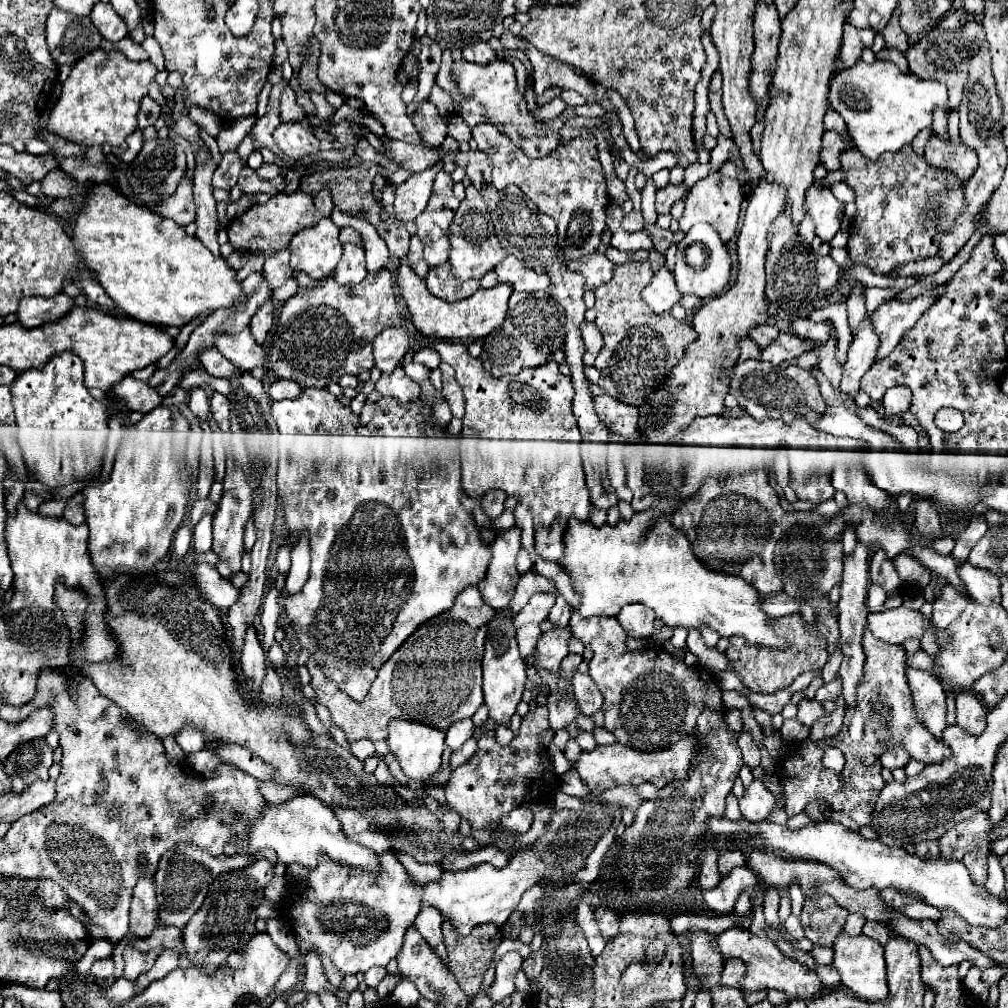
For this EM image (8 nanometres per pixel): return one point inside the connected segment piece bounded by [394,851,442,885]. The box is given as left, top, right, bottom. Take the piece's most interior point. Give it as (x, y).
(422, 872)

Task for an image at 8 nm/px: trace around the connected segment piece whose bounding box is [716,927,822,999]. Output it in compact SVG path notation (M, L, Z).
M734 927L734 929L728 929L728 931L720 933L720 935L716 935L716 943L718 943L720 953L722 953L724 959L738 957L738 959L746 961L748 973L746 973L746 977L740 981L740 989L744 989L744 991L778 989L778 991L784 991L790 999L798 999L798 997L802 997L802 999L812 999L816 993L822 991L822 981L818 979L818 975L816 975L812 969L800 965L800 963L794 961L794 959L784 957L784 955L778 951L778 947L776 947L772 941L764 939L764 937L756 937L756 935L752 935L750 931L746 931L746 929Z

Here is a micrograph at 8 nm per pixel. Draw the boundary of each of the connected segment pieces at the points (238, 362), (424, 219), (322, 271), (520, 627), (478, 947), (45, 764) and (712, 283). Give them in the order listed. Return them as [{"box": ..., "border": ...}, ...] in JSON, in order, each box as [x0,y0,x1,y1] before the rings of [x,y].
[{"box":[216,329,266,371],"border":[[[244,329],[234,337],[218,335],[216,349],[224,357],[228,357],[230,363],[234,363],[238,369],[244,369],[244,371],[252,371],[254,367],[266,365],[266,351],[252,339],[250,329]]]},{"box":[414,173,460,267],"border":[[[448,173],[436,175],[432,197],[426,205],[426,209],[414,219],[418,231],[418,239],[424,245],[424,259],[430,267],[440,265],[450,255],[450,239],[448,239],[448,227],[458,211],[460,201],[452,193],[452,177]]]},{"box":[290,217,342,279],"border":[[[330,217],[322,219],[318,225],[298,231],[290,239],[290,265],[296,271],[304,271],[310,279],[320,279],[332,275],[340,257],[342,243],[338,241],[340,227],[332,223]]]},{"box":[514,593,556,657],"border":[[[536,593],[528,601],[528,605],[514,617],[516,623],[516,639],[520,647],[520,655],[526,657],[532,653],[532,649],[538,643],[538,637],[542,635],[540,623],[548,617],[550,609],[554,607],[556,595],[552,593]]]},{"box":[442,923,502,997],"border":[[[444,923],[442,927],[444,933],[444,945],[446,945],[446,953],[448,953],[448,969],[454,973],[456,981],[460,983],[462,991],[470,997],[476,995],[476,991],[480,989],[480,983],[484,979],[486,969],[490,967],[492,961],[492,953],[498,947],[498,943],[502,941],[502,931],[498,929],[498,925],[478,925],[470,935],[462,937],[454,927],[450,927],[448,923]]]},{"box":[4,737,52,783],"border":[[[44,737],[18,745],[4,761],[6,773],[14,775],[18,771],[24,783],[30,783],[34,779],[48,779],[52,763],[52,749],[48,747]]]},{"box":[674,223,730,297],"border":[[[696,223],[684,239],[678,243],[676,251],[676,267],[674,267],[674,279],[680,293],[696,295],[696,297],[718,297],[726,291],[726,285],[730,281],[730,255],[718,233],[706,225]]]}]

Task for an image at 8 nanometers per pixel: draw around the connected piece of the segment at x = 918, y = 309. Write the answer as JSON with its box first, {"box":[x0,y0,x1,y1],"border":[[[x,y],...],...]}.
{"box":[870,285,942,361],"border":[[[940,285],[934,287],[932,291],[924,291],[920,297],[908,303],[896,303],[896,301],[882,303],[870,315],[872,327],[880,339],[880,347],[876,351],[874,361],[882,361],[884,357],[890,355],[890,351],[900,343],[902,335],[918,321],[918,317],[926,311],[926,305],[930,305],[930,301],[938,297],[938,293],[942,293]]]}

